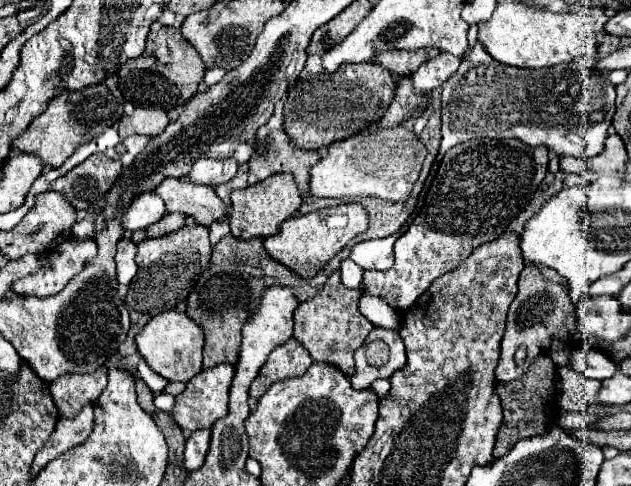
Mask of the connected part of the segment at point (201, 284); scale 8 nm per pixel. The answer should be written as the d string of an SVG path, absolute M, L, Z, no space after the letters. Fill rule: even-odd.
M231 234L221 238L213 246L211 264L205 274L197 280L195 288L187 298L185 314L195 320L205 332L205 346L203 346L203 368L213 368L219 362L237 362L239 348L241 348L241 328L243 324L257 312L261 294L271 286L287 286L293 290L299 302L313 298L319 288L325 284L327 276L319 272L309 282L285 268L283 264L269 258L263 248L261 238L241 240ZM213 312L215 312L215 328L213 328Z

